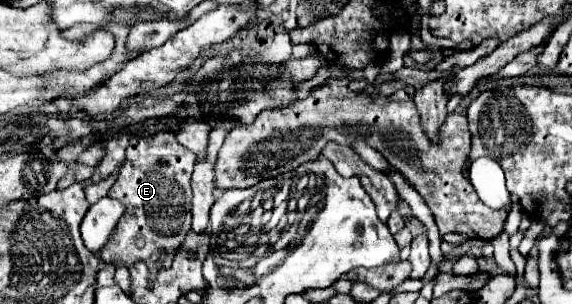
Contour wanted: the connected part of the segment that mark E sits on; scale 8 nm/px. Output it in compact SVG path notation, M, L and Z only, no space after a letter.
M169 131L155 133L149 137L141 137L141 135L131 137L131 145L127 147L127 161L121 167L117 181L109 189L109 197L119 199L125 205L125 213L121 215L115 233L111 235L107 245L101 249L101 259L105 263L111 263L115 267L131 267L137 259L145 261L149 267L149 287L153 287L153 281L155 281L161 267L171 267L173 257L177 255L177 251L185 243L187 233L191 231L191 219L193 219L191 217L191 201L193 201L191 173L193 173L193 165L195 165L195 155L191 155L191 151L187 151L175 139L175 135Z

